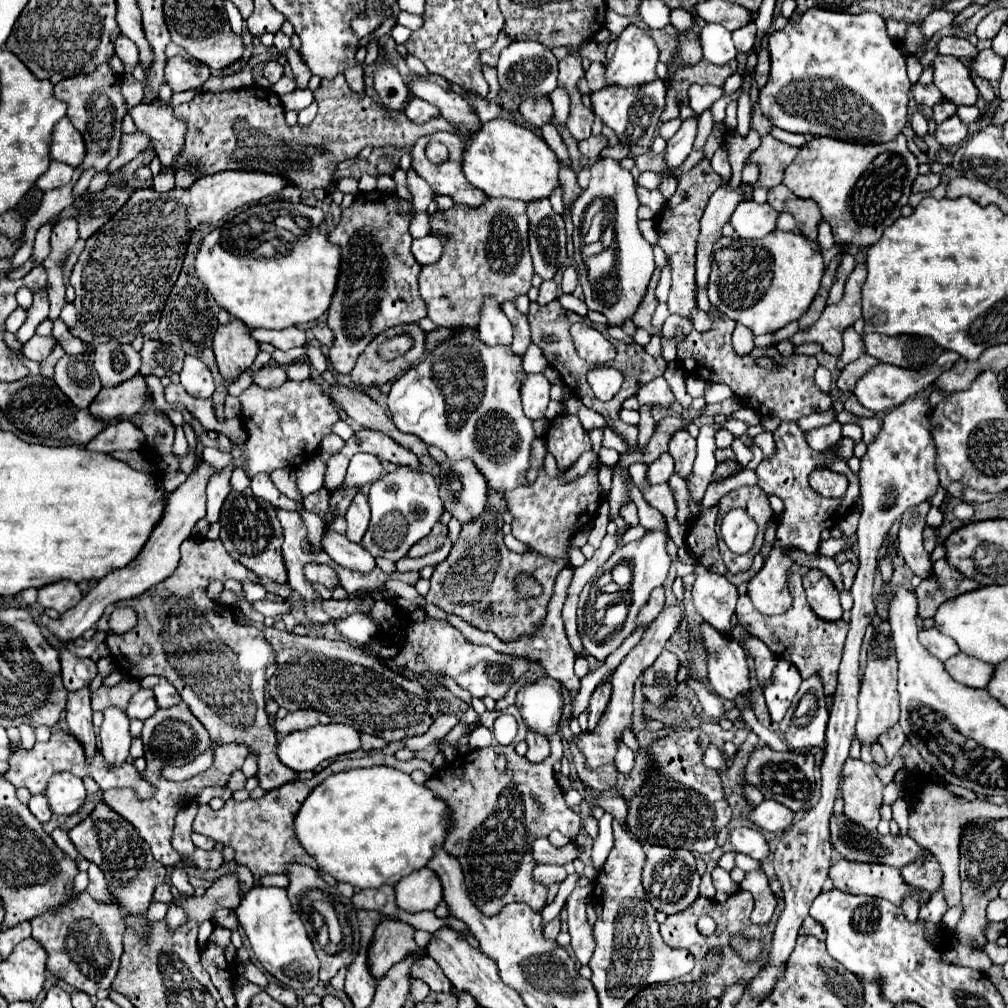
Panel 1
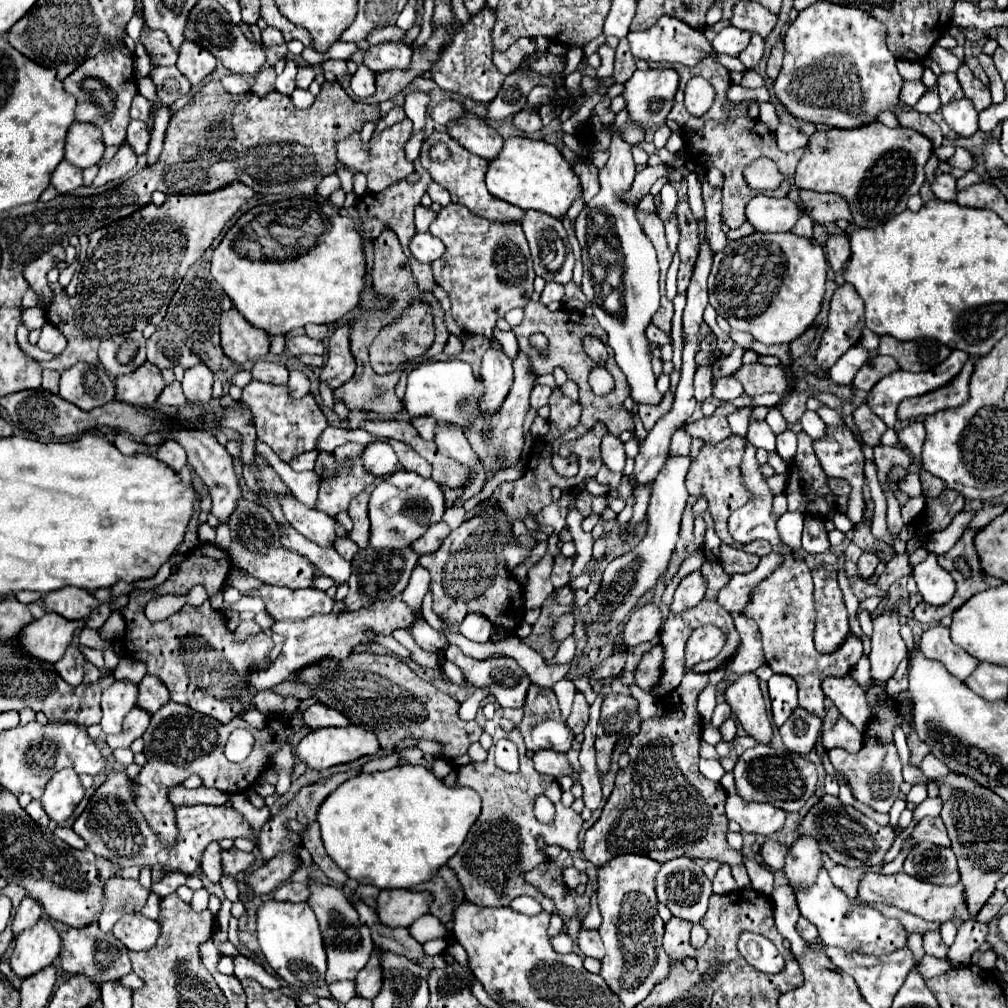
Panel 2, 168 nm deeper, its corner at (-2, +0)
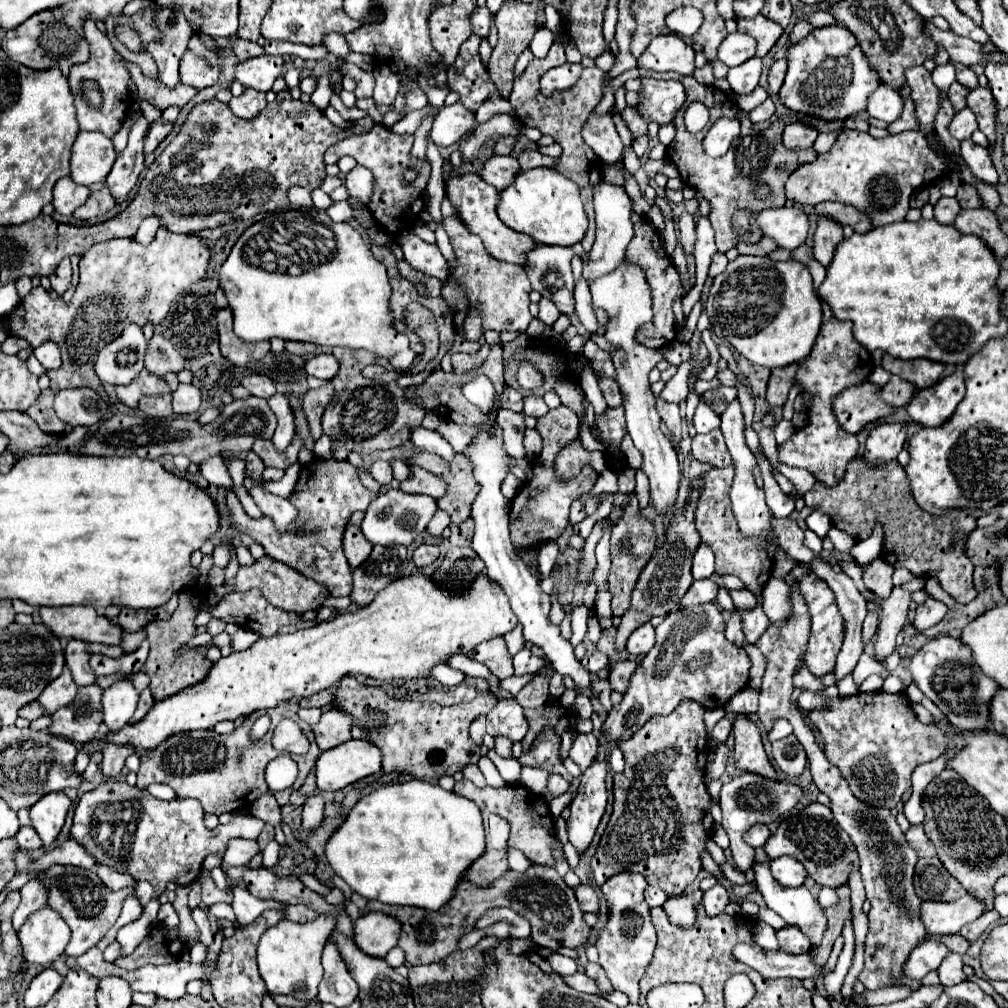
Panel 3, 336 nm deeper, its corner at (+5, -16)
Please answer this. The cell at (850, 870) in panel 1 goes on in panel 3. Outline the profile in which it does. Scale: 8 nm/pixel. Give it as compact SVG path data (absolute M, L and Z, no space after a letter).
M970 894L954 902L924 902L922 920L932 936L958 934L962 926L974 922L986 912L984 900L978 900Z

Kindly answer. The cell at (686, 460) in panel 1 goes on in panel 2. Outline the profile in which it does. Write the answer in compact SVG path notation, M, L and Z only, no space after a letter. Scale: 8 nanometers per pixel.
M729 436L727 440L717 442L717 444L705 442L705 446L699 450L697 458L691 460L691 466L689 466L689 472L687 472L687 478L685 478L685 486L687 486L689 494L691 492L699 492L699 494L705 494L707 496L707 500L709 500L709 514L713 516L715 532L721 538L721 542L725 542L725 544L749 554L763 557L772 552L772 547L766 540L757 539L749 542L749 544L742 545L738 542L733 542L731 536L729 536L729 532L727 532L727 518L729 518L729 514L735 508L747 504L753 498L751 492L745 488L743 474L741 474L741 460L743 460L745 444L747 442L741 436Z

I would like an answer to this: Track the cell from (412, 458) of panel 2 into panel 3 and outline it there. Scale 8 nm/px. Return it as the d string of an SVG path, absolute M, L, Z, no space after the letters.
M412 466L412 478L402 482L400 488L408 494L426 494L432 496L434 500L440 500L446 494L448 484L440 476L434 476L432 472L420 466Z

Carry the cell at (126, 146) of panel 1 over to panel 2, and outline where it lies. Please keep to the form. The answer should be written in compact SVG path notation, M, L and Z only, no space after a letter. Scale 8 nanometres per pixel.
M123 144L117 154L113 156L113 160L105 166L99 168L99 174L95 176L93 184L95 186L101 186L105 182L111 182L111 180L119 180L123 178L125 174L131 172L131 168L135 166L135 150L129 146L129 144Z

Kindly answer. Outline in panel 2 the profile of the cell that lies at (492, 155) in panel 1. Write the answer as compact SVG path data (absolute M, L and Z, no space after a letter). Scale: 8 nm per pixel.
M509 136L503 142L499 154L487 164L485 182L487 190L493 196L521 210L539 210L555 218L561 218L569 210L569 206L581 190L579 178L575 176L571 164L561 156L557 146L521 136Z

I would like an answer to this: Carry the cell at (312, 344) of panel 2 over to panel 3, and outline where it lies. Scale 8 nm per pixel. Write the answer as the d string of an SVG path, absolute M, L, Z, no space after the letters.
M318 354L306 362L306 372L322 380L332 380L338 374L338 370L340 362L332 354Z

